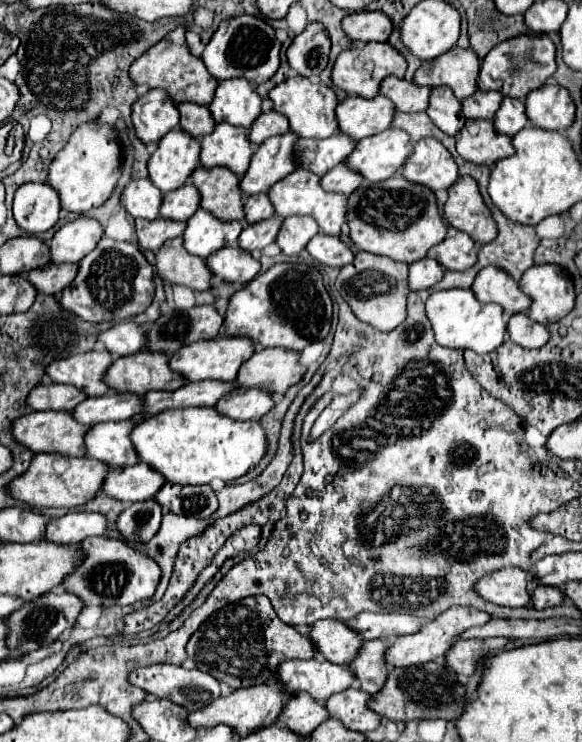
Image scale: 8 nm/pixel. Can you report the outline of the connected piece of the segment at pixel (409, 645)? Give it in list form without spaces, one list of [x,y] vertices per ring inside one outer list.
[[[451,607],[451,609],[443,611],[439,617],[435,617],[433,621],[425,623],[417,633],[397,637],[395,643],[385,651],[385,665],[387,667],[409,667],[409,665],[421,665],[427,661],[435,661],[435,659],[443,657],[445,651],[449,651],[449,647],[457,641],[457,635],[461,631],[475,627],[475,625],[485,625],[489,619],[491,619],[489,615],[485,615],[483,611],[477,611],[477,609]]]

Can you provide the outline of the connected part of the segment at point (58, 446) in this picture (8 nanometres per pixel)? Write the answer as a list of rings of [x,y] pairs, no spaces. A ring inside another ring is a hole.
[[[35,411],[35,413],[23,415],[13,423],[15,439],[35,453],[63,453],[63,455],[83,457],[87,453],[85,449],[87,431],[89,431],[89,425],[77,423],[69,411]]]

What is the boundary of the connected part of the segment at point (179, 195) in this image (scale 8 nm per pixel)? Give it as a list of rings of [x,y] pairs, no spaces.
[[[187,183],[181,189],[175,189],[163,197],[161,217],[187,221],[199,209],[199,201],[201,201],[201,195],[197,187]]]

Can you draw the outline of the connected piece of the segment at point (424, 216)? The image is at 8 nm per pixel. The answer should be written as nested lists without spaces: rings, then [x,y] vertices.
[[[401,175],[381,183],[365,181],[357,191],[353,191],[347,203],[347,223],[351,227],[351,241],[359,249],[375,255],[387,255],[393,261],[403,263],[423,259],[427,251],[441,243],[447,235],[447,225],[439,211],[435,193],[425,185],[407,181]]]

